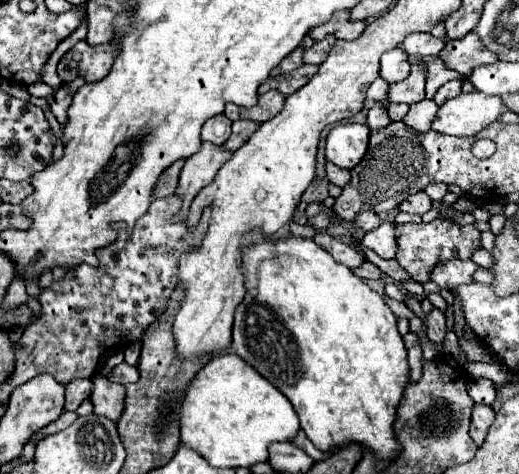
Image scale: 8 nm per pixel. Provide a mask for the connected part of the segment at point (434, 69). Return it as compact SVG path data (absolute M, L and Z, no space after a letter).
M429 56L429 58L425 58L425 62L427 62L428 65L427 98L433 98L435 92L437 92L449 78L455 78L455 80L461 78L459 72L451 72L449 68L445 68L443 60L437 58L437 56Z

